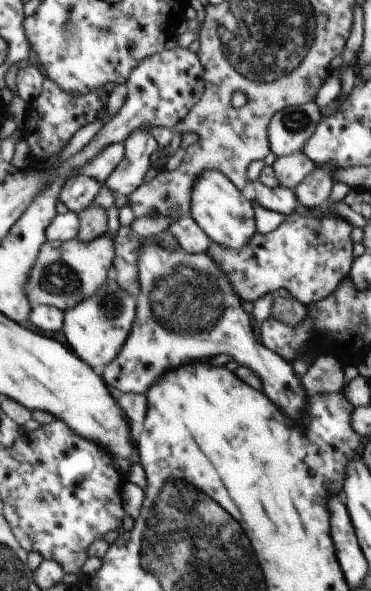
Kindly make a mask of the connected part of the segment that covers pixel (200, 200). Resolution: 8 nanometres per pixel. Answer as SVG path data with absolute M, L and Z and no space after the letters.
M204 171L192 183L190 217L210 237L212 243L216 243L216 245L220 245L224 249L230 249L230 251L244 249L250 243L252 235L254 235L252 203L246 201L242 197L240 189L220 171Z

